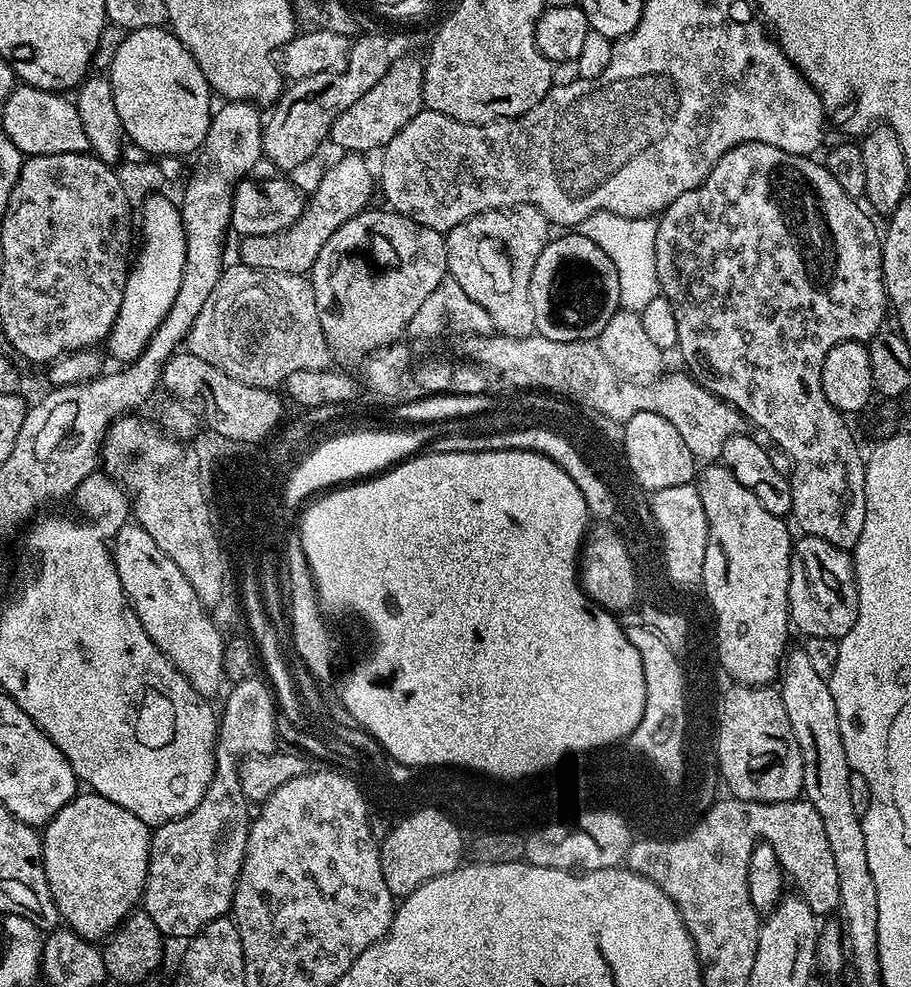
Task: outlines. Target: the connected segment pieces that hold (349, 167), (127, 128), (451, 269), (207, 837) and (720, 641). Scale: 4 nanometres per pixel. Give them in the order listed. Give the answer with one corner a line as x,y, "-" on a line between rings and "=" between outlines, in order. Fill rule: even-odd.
344,154
320,176
312,196
307,197
304,213
286,230
265,236
246,236
239,241
239,263
271,272
285,272
295,276
311,273
318,253
326,246
330,234
350,218
354,218
369,207
368,199
374,192
374,168
367,164
360,154
=
167,27
129,32
118,54
114,54
110,79
114,90
114,106
118,110
118,118
122,118
125,137
131,143
142,146
142,150
156,158
185,158
191,152
192,155
199,153
203,148
212,121
214,93
208,87
198,62
194,62
190,50
186,50
186,46
182,46
182,42
=
515,204
513,208
495,208
489,212
479,212
466,222
454,226
446,234
448,242
448,275
474,298
490,314
496,332
502,336
524,337
536,332
534,306
530,302
530,274
538,254
549,242
550,221
544,217
542,210
529,204
=
213,782
206,790
202,802
198,802
198,806
190,814
159,825
151,833
152,841
148,855
148,873
144,883
142,910
150,914
150,918
154,918
154,926
158,926
161,936
191,938
210,922
231,913
234,890
246,854
250,827
248,808
250,809
250,804
242,794
240,783
=
719,462
709,463
698,472
698,487
702,498
702,510
706,510
708,541
706,562
702,562
702,589
712,603
718,664
733,676
740,686
768,686
781,675
785,655
790,647
790,617
788,614
788,587
794,536
788,533
785,521
770,514
762,502
730,474

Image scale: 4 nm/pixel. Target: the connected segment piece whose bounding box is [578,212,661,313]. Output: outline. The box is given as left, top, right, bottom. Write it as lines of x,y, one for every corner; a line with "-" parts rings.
595,212
578,225
579,232
590,238
590,242
598,242
598,246
602,246
610,256
610,262
614,262
614,270
618,272
618,298
623,311
642,313
651,299
661,295
654,258
656,226
657,221
652,218
636,219
613,212

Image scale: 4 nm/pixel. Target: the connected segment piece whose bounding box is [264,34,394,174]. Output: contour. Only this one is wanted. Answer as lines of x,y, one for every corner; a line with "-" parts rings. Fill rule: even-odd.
372,34
360,35
364,36
358,37
349,47
348,65
341,72
323,72
289,83
280,99
269,111
273,112
267,113
264,122
264,156
270,158
270,162
274,162
274,166
278,166
281,173
292,174
288,172
302,167
323,146
324,140
326,144
338,114
342,114
342,110
347,110
353,102
358,102
358,98
362,98
362,94
366,94
366,90
370,90
370,86
374,86
374,82
378,82
378,78
382,78
382,74
386,74
386,70
391,66
394,56
393,53
388,53
387,38
368,36

